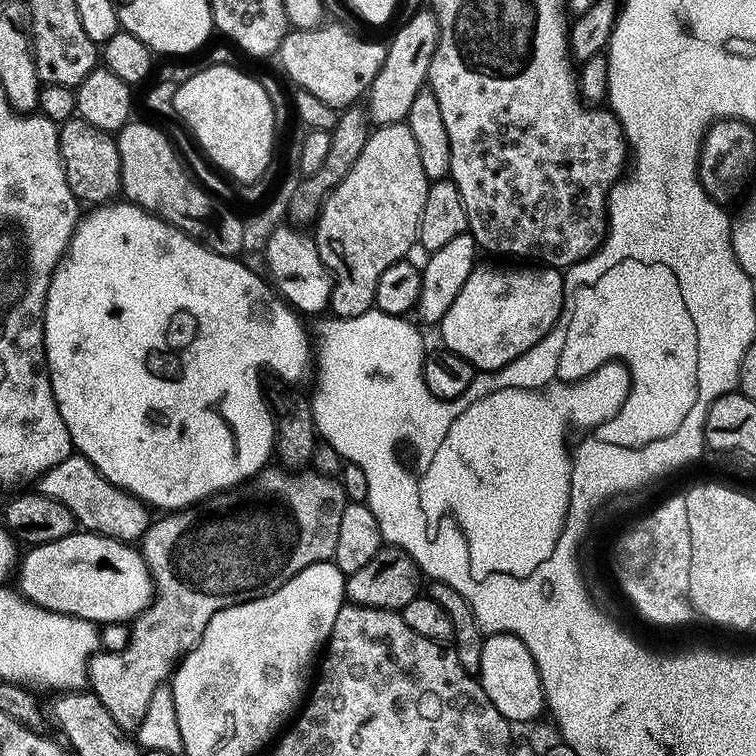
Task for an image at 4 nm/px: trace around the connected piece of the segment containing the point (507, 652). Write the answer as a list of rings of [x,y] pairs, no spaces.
[[[496,632],[485,637],[477,675],[486,696],[509,723],[530,722],[545,713],[547,701],[544,699],[540,672],[529,648],[516,635]]]

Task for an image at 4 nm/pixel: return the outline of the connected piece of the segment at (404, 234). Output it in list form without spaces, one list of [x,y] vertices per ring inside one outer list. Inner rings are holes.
[[[407,123],[385,124],[369,135],[365,148],[352,165],[352,169],[327,197],[323,199],[320,215],[314,223],[314,239],[318,254],[332,275],[333,317],[345,320],[366,314],[375,305],[375,290],[378,280],[386,268],[403,261],[412,244],[417,243],[420,216],[426,206],[430,181],[426,170],[422,170],[422,158],[418,154],[418,142],[410,134]]]

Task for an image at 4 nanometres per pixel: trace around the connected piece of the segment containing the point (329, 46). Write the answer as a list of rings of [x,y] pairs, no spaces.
[[[325,22],[318,28],[311,28],[305,32],[289,31],[288,35],[280,44],[278,61],[284,67],[284,72],[293,80],[293,85],[302,90],[310,90],[310,94],[315,94],[317,98],[322,98],[322,102],[330,102],[337,110],[343,110],[355,105],[367,93],[374,82],[375,76],[382,68],[383,60],[387,56],[387,47],[376,40],[363,40],[360,36],[355,36],[348,28],[343,28],[340,24]]]

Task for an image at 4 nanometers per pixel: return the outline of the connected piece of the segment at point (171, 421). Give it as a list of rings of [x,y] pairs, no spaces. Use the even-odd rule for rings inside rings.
[[[109,202],[93,207],[81,215],[76,229],[72,232],[72,240],[68,244],[68,250],[61,256],[60,263],[56,265],[54,274],[50,278],[48,293],[46,294],[46,300],[44,302],[44,358],[48,361],[48,377],[52,383],[52,393],[56,399],[56,405],[62,414],[62,422],[66,422],[66,430],[72,439],[72,447],[79,455],[84,456],[92,463],[114,486],[118,486],[122,490],[126,490],[132,496],[138,497],[153,509],[183,510],[185,508],[191,508],[193,504],[198,504],[202,500],[207,500],[210,496],[215,496],[217,492],[227,492],[235,489],[237,486],[251,481],[252,477],[257,476],[263,468],[269,467],[276,447],[276,422],[273,409],[268,409],[268,404],[264,401],[264,392],[260,389],[260,371],[262,371],[263,368],[269,368],[274,375],[281,376],[284,380],[302,379],[303,376],[307,374],[308,368],[310,372],[310,332],[308,340],[308,332],[304,329],[303,322],[300,321],[303,319],[298,315],[296,309],[285,303],[285,301],[273,291],[269,281],[265,279],[263,275],[260,277],[258,273],[251,272],[251,270],[243,264],[243,259],[223,256],[214,250],[210,250],[205,244],[199,244],[193,236],[187,236],[182,230],[173,228],[171,224],[167,224],[166,221],[162,218],[158,218],[154,213],[147,212],[145,208],[138,207],[137,204],[129,204],[127,202],[116,203],[117,202]]]

